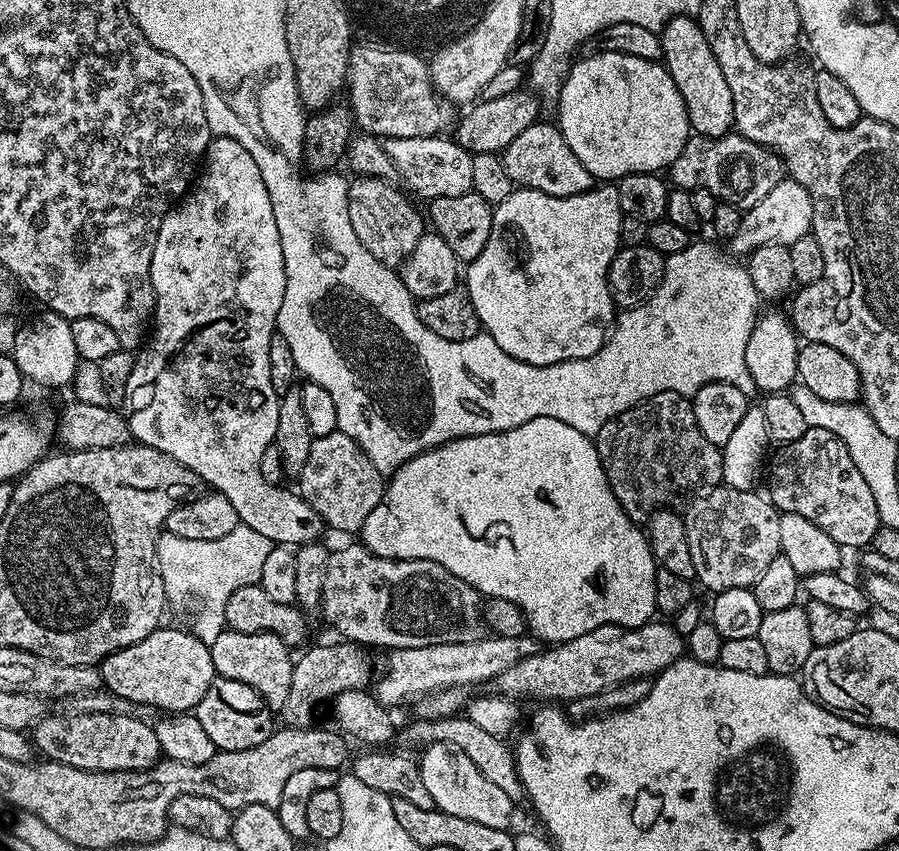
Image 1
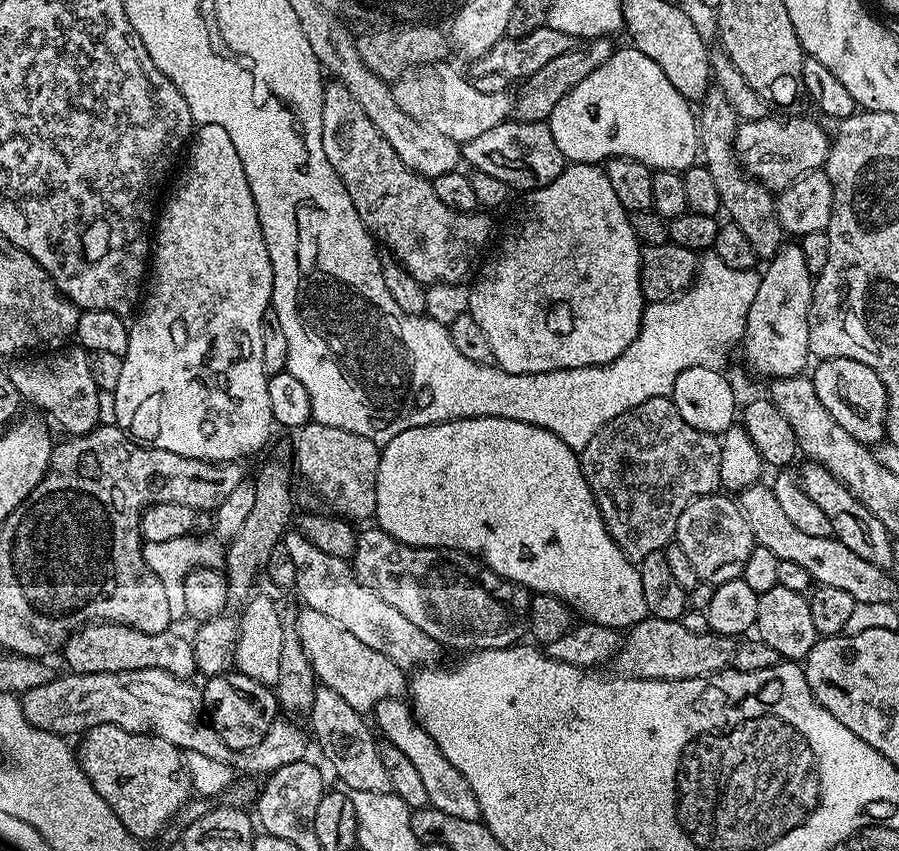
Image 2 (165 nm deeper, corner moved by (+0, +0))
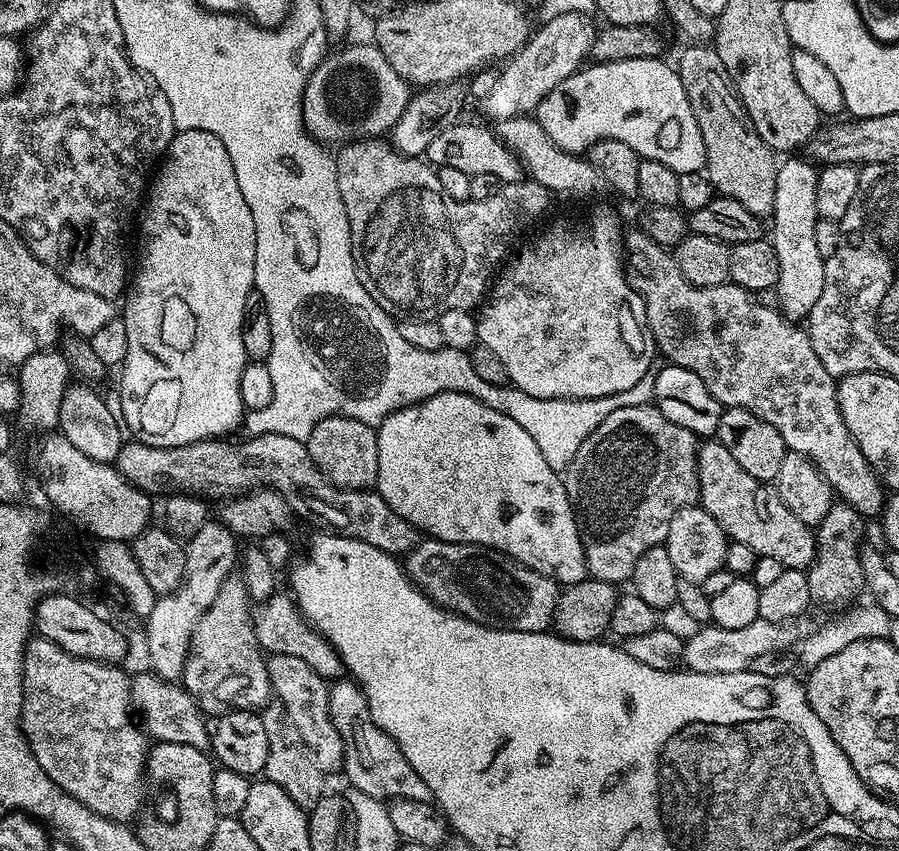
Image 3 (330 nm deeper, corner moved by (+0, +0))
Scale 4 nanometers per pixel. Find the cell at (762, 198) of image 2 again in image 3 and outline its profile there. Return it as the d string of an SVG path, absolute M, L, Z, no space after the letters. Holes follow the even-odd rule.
M692 44L691 46L688 46L688 49L686 49L680 56L678 71L682 78L682 90L686 90L686 98L690 98L690 110L694 110L694 118L698 122L698 130L702 130L702 142L706 146L706 158L708 159L706 175L709 182L712 183L713 189L715 189L719 195L729 196L738 202L742 202L742 206L746 206L746 210L750 210L750 214L754 214L761 218L771 217L772 211L774 210L774 186L776 185L778 160L772 149L768 148L766 142L762 142L762 138L756 133L756 128L752 125L752 120L744 108L744 103L742 103L739 96L736 95L736 89L733 85L732 77L729 76L726 66L722 66L722 58L718 58L715 47L709 46L708 44Z

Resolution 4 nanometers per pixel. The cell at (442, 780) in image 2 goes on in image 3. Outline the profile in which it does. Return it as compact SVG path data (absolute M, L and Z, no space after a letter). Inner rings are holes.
M351 678L337 679L328 689L328 701L330 702L330 718L344 743L344 767L342 772L343 775L348 775L348 780L352 783L351 787L355 791L370 794L370 798L378 798L385 802L395 798L397 800L417 800L427 804L433 803L430 786L426 786L426 782L422 782L422 778L416 773L414 766L410 766L410 762L406 762L406 754L402 754L402 750L394 742L394 738L387 736L372 721L370 706L366 702L363 690L360 689L355 680Z

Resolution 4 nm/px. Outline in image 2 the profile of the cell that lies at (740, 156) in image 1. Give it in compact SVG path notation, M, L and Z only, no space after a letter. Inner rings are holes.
M792 116L783 124L780 120L746 120L736 129L736 137L732 143L732 149L736 151L736 160L742 165L745 172L759 184L765 184L770 190L783 190L789 188L798 178L806 174L823 169L828 161L829 133L819 124L821 121L807 120L804 116Z

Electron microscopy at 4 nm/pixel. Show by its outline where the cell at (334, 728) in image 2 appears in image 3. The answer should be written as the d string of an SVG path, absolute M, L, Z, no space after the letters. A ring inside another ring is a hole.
M291 654L269 655L267 662L275 699L280 701L290 722L302 734L302 739L313 752L318 766L326 774L339 773L344 767L344 743L330 718L329 681L310 670L310 666L302 662L302 658L293 658Z

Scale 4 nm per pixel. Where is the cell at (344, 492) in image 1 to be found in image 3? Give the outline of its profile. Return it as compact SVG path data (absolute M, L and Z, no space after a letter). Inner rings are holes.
M331 416L314 426L306 441L310 458L335 488L362 492L376 487L378 478L377 429L366 422L345 416Z

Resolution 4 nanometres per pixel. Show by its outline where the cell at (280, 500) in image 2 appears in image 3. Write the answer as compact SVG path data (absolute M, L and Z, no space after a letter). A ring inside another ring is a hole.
M236 574L227 576L222 590L218 590L218 598L210 602L210 610L194 626L192 649L184 663L183 687L196 699L201 712L260 710L273 699L266 653L256 637L253 615L254 604L243 579Z

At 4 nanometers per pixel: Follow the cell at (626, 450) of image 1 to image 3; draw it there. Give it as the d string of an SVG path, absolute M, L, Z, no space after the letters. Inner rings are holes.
M652 402L614 410L614 414L603 420L602 426L578 446L578 454L574 454L570 466L564 469L562 479L580 526L591 579L617 586L623 585L623 580L624 583L631 581L638 558L642 558L646 550L661 547L666 534L670 534L670 518L674 518L678 510L693 507L699 501L697 447L697 436L686 430L686 426L670 422L670 418L666 418L666 414Z

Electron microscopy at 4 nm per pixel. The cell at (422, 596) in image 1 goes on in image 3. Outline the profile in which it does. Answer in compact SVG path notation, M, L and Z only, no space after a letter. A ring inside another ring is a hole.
M424 538L402 563L413 584L447 612L456 612L487 628L519 632L546 632L552 628L561 585L492 548Z

